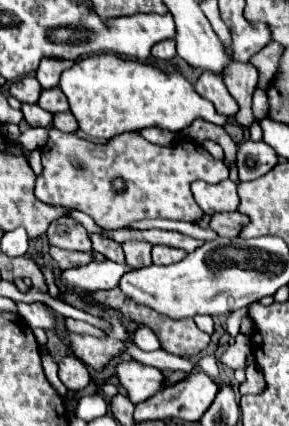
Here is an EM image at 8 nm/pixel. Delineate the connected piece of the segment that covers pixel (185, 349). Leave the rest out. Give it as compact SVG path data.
M119 288L97 290L94 291L94 294L90 294L90 296L92 296L96 302L100 302L104 308L112 308L112 310L122 312L122 316L124 316L126 320L138 322L138 324L142 324L142 326L152 328L152 330L158 334L162 348L164 348L166 352L170 352L170 354L184 356L184 358L194 358L194 356L196 356L200 350L204 350L204 348L208 346L208 342L210 342L210 336L208 336L206 332L202 332L202 330L194 324L192 318L184 318L184 320L170 320L170 318L164 318L162 314L154 312L152 308L146 308L146 306L142 306L142 304L134 304L130 298L124 296L124 293Z

